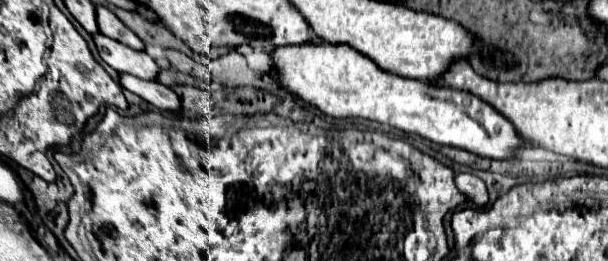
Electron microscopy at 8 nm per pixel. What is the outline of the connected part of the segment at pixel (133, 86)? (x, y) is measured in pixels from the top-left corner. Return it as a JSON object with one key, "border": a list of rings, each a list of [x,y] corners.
{"border":[[[119,74],[119,86],[141,96],[145,102],[157,106],[159,110],[169,110],[169,112],[175,112],[179,110],[181,102],[179,102],[179,96],[169,88],[169,86],[163,86],[155,80],[141,80],[141,78],[135,78],[131,74]]]}

